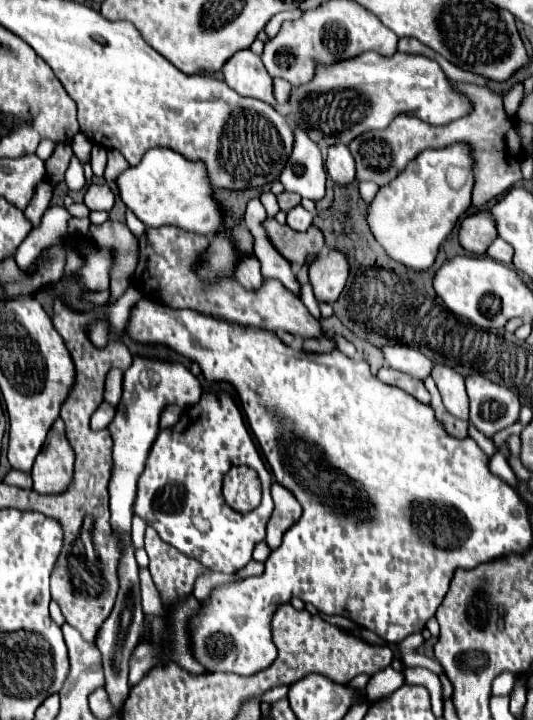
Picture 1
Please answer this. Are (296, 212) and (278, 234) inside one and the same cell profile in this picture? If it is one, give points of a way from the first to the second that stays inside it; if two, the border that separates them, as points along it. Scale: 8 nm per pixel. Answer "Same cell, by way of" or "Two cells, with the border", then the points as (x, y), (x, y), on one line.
Two cells, with the border (286, 224), (291, 229), (293, 229), (293, 231), (298, 231), (299, 233), (304, 233), (306, 230), (309, 230), (309, 227), (312, 226)

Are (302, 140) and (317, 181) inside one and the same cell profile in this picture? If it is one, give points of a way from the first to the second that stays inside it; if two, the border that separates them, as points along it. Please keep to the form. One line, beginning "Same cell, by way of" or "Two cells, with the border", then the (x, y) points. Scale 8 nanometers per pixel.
Same cell, by way of (312, 161)

